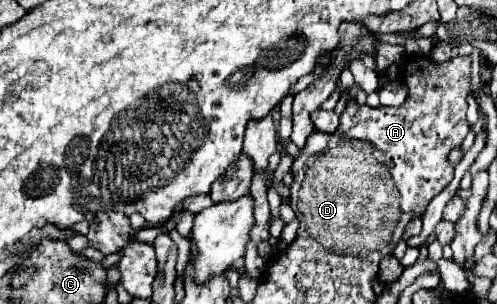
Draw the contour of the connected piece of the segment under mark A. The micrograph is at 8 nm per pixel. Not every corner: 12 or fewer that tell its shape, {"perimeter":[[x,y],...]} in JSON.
{"perimeter":[[407,57],[401,107],[351,101],[337,139],[389,159],[401,219],[453,179],[469,57]]}

